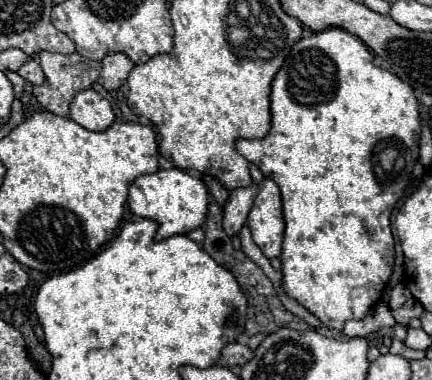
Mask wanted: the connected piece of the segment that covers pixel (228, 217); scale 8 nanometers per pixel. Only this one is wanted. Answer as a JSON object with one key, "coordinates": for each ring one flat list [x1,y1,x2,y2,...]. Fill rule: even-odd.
{"coordinates":[[250,164,250,174,253,183,249,187,241,187,241,189,233,189,229,193,227,203,223,205,223,229,227,235,235,235,239,233,239,229,245,225,247,215,253,207,253,201,257,197,257,189,259,189,259,181,263,181,263,173,259,171,259,167]]}

